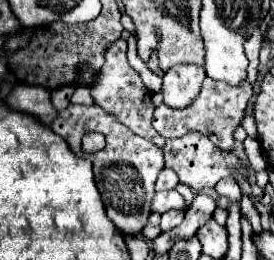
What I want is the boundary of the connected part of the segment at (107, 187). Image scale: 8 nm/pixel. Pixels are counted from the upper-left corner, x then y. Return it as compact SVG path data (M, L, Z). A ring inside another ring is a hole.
M96 103L92 107L86 107L86 105L66 107L64 111L58 113L58 119L50 125L50 129L54 133L58 133L60 137L64 137L68 141L70 149L78 157L88 157L92 161L96 187L106 205L108 219L118 227L118 231L128 233L130 237L140 235L152 213L156 177L164 167L162 149L152 145L150 141L142 139L140 135L132 133L128 127L120 125L120 121L116 121L116 117L112 117L112 113L104 113L104 109L100 109L100 105L96 105ZM88 131L100 131L106 137L106 147L102 151L86 155L80 149L80 137Z

